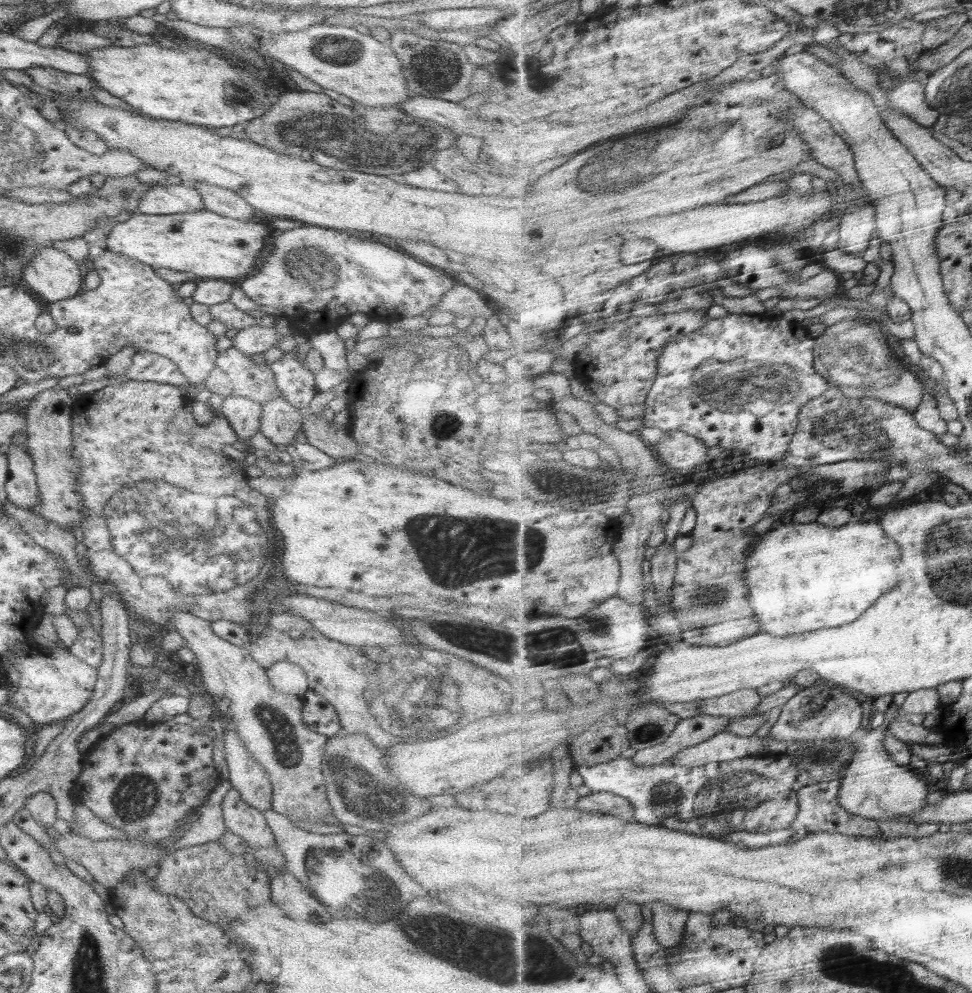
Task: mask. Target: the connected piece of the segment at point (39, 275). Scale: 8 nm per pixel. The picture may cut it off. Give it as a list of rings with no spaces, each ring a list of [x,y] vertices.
[[[42,247],[26,264],[21,277],[32,290],[51,304],[82,292],[82,272],[70,256],[54,247]]]

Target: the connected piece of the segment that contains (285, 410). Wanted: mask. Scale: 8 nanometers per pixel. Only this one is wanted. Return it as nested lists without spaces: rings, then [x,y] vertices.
[[[278,397],[262,406],[259,431],[274,445],[295,442],[296,432],[302,428],[303,413],[286,399]]]

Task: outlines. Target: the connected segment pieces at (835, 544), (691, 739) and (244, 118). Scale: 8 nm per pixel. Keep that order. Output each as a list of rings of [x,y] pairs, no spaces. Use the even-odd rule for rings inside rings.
[[[818,522],[812,524],[786,524],[780,526],[776,530],[770,530],[770,534],[766,534],[762,538],[762,542],[758,542],[758,546],[754,546],[752,556],[750,556],[750,566],[746,570],[746,574],[750,574],[750,590],[754,590],[752,594],[752,602],[758,608],[756,614],[760,616],[762,623],[762,632],[775,634],[778,636],[794,636],[804,634],[804,632],[812,632],[812,630],[820,630],[820,628],[834,628],[834,626],[842,626],[842,624],[850,624],[856,622],[870,606],[876,604],[878,598],[882,598],[890,588],[894,588],[900,580],[898,576],[898,560],[902,558],[902,548],[898,546],[896,539],[892,539],[880,526],[879,522],[860,522],[860,524],[846,524],[840,528],[828,528],[822,526]]]
[[[699,714],[695,717],[684,719],[676,727],[676,730],[666,740],[655,748],[642,750],[632,759],[634,762],[646,766],[658,766],[678,756],[682,750],[698,746],[713,736],[726,731],[726,727],[732,721],[740,720],[740,716],[718,716]]]
[[[199,43],[180,48],[162,48],[158,44],[130,48],[111,45],[82,56],[86,56],[91,68],[86,75],[94,79],[98,87],[152,119],[181,121],[204,128],[238,128],[270,109],[265,78],[258,79],[244,69],[237,70],[226,58],[214,54],[211,47]],[[226,80],[230,80],[232,86],[246,86],[246,94],[244,98],[238,96],[238,104],[226,96]]]

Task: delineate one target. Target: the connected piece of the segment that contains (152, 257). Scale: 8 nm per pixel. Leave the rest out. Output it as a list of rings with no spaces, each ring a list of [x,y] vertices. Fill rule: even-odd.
[[[202,209],[176,214],[134,212],[107,234],[104,250],[138,260],[146,266],[194,273],[203,279],[240,278],[254,271],[256,257],[264,250],[270,228],[258,222],[239,221]]]

